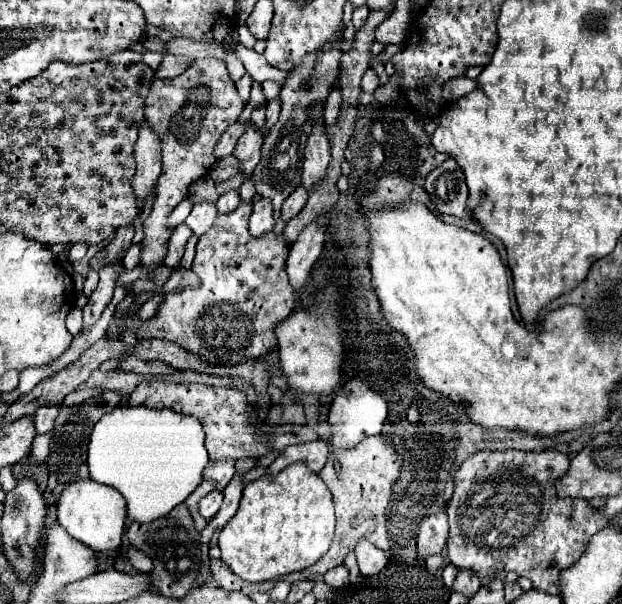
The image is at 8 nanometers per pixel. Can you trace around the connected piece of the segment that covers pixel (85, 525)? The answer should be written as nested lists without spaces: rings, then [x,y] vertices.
[[[76,480],[68,484],[58,502],[58,522],[60,526],[78,542],[86,544],[94,552],[116,550],[122,544],[124,520],[126,520],[126,502],[122,494],[116,494],[114,488],[98,484],[94,480]]]

